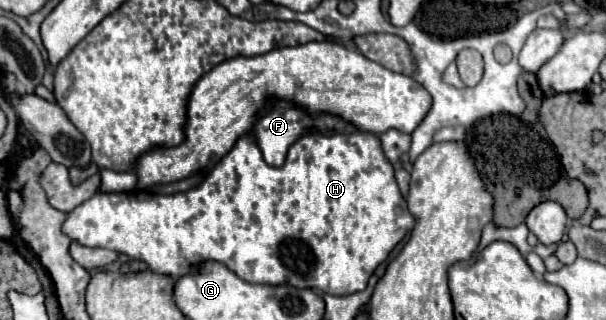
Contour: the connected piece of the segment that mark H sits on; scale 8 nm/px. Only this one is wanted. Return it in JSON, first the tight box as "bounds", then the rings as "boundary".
{"bounds":[61,132,413,296],"boundary":[[[355,132],[355,134],[305,134],[301,136],[287,152],[287,160],[281,168],[269,166],[263,160],[261,150],[257,148],[255,140],[251,136],[241,136],[233,150],[209,172],[209,176],[197,186],[191,188],[187,192],[181,194],[171,194],[171,196],[161,196],[155,192],[141,192],[141,190],[133,190],[133,192],[121,192],[121,194],[111,194],[111,192],[97,192],[93,198],[85,200],[81,206],[77,206],[73,212],[69,212],[69,216],[65,218],[61,232],[81,244],[81,246],[89,246],[89,248],[109,248],[121,254],[127,254],[129,258],[137,258],[143,260],[153,272],[157,274],[165,274],[165,276],[183,276],[187,272],[193,272],[191,266],[203,262],[203,260],[217,260],[221,264],[225,264],[231,272],[235,272],[239,278],[243,278],[249,284],[285,284],[285,286],[293,286],[293,288],[313,288],[319,292],[327,292],[333,296],[351,296],[355,292],[361,292],[367,288],[367,282],[371,278],[371,274],[375,272],[375,268],[385,262],[389,258],[389,254],[393,252],[393,248],[405,238],[405,234],[413,228],[413,216],[409,216],[407,204],[397,188],[395,176],[393,176],[393,166],[387,162],[387,158],[383,156],[381,150],[381,142],[377,136],[369,134],[369,132]]]}

